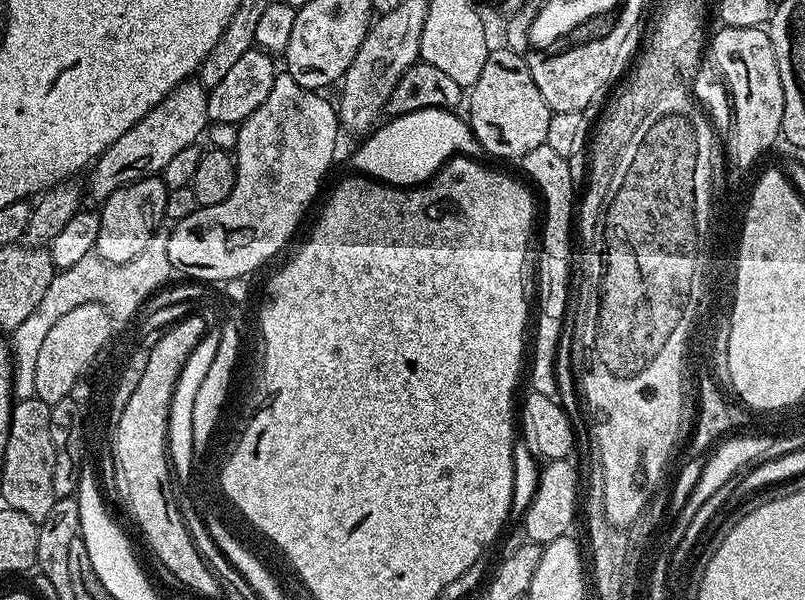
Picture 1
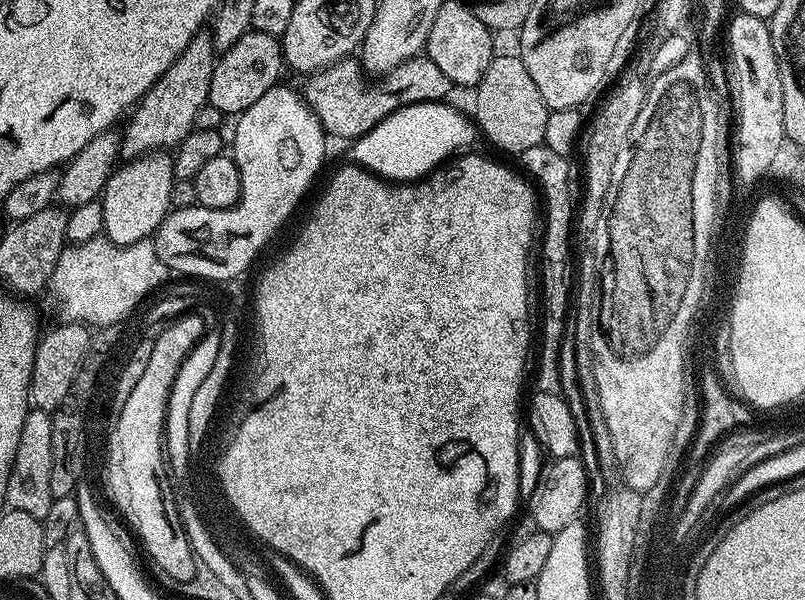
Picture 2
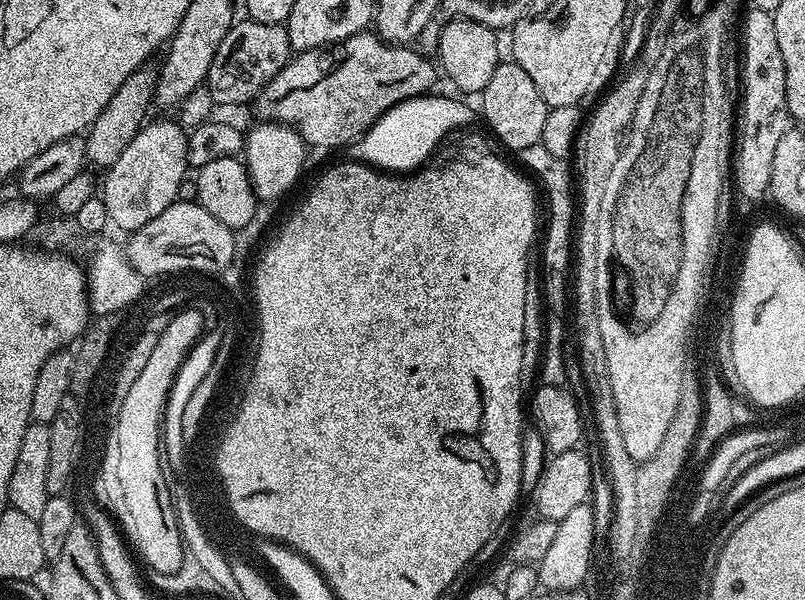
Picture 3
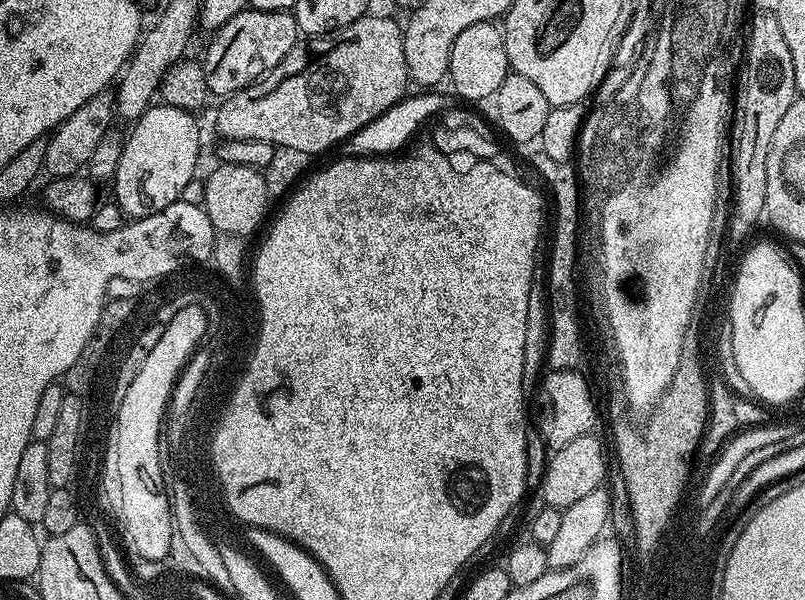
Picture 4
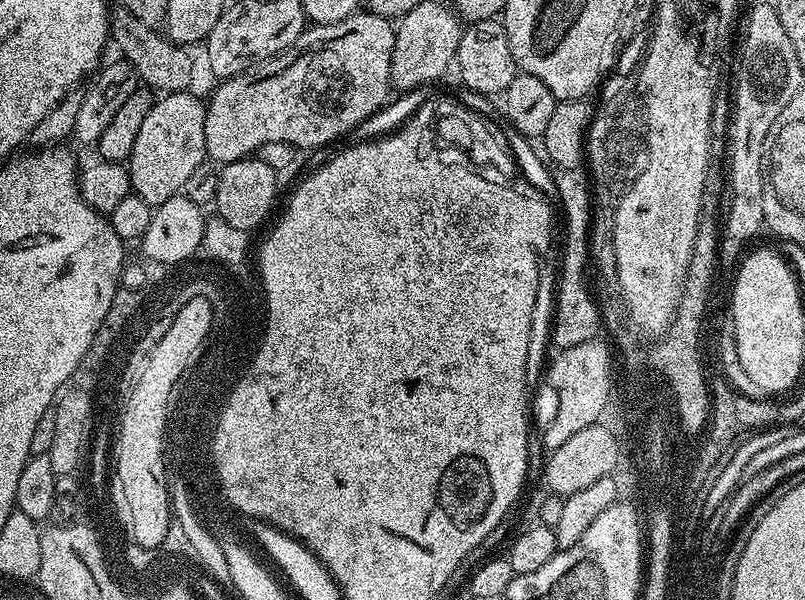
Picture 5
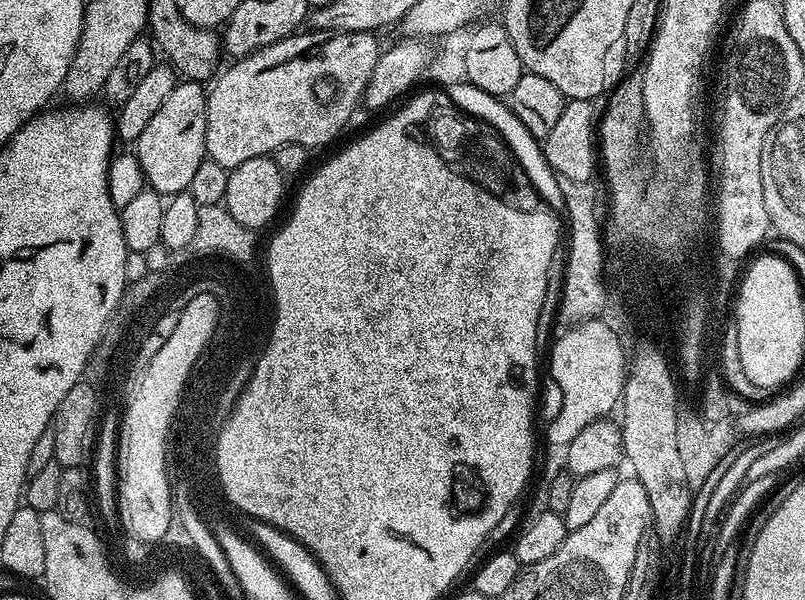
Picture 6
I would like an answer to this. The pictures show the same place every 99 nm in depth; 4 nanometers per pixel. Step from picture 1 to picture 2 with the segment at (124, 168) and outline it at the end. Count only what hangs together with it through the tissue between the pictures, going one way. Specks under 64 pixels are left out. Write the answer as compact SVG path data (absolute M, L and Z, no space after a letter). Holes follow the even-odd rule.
M201 30L182 50L182 54L154 82L154 86L139 104L131 109L127 117L128 125L122 128L120 138L120 155L125 161L136 159L137 156L146 156L150 152L175 149L181 144L196 127L195 118L198 112L208 103L210 94L210 78L214 74L214 66L218 59L218 53L212 45L212 37L207 31Z

